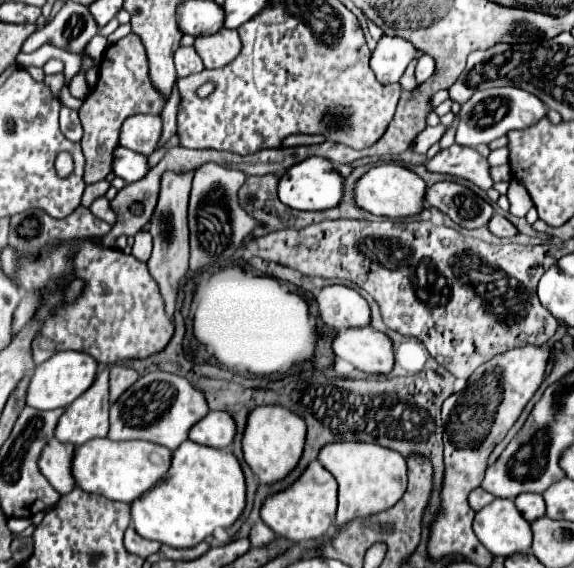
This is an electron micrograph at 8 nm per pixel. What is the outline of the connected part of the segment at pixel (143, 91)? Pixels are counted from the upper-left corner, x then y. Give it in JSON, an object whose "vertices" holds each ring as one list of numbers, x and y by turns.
{"vertices":[[129,33,121,41,109,45,99,63,99,81,79,109,79,119,83,125,81,147,87,159,83,179,87,185,103,181,111,173,113,149,119,147,119,133,123,121,139,113,159,115,165,103,165,97,161,97,161,93,157,93,155,85,149,81,149,61,141,39,135,33]]}

